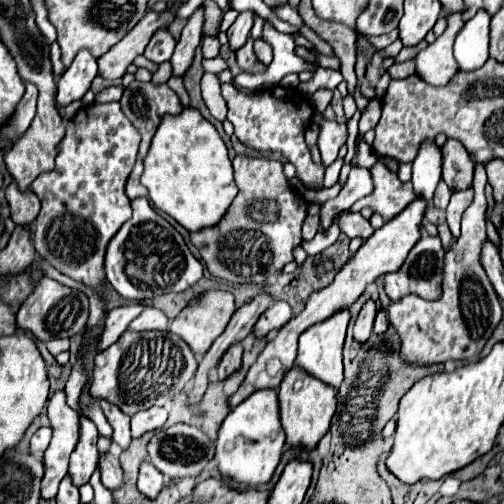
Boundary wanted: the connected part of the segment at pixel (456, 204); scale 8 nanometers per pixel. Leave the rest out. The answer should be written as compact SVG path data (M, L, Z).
M468 188L466 192L456 192L450 198L450 204L446 208L446 222L448 222L450 230L452 230L454 240L460 236L460 218L464 214L464 210L472 204L472 198L474 198L472 188Z

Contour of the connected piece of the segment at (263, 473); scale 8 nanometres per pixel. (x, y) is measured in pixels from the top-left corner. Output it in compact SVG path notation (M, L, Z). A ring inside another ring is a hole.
M272 388L258 390L248 396L242 404L238 404L222 422L218 442L216 442L216 462L224 476L250 484L260 486L266 484L284 450L284 430L280 424L280 408L278 408L278 392Z

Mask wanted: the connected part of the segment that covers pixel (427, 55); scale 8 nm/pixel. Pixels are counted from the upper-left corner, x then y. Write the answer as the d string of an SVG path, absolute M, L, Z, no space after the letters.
M460 14L448 16L446 20L448 28L444 34L438 36L434 44L420 50L416 56L416 74L432 86L446 86L460 72L458 62L452 56L452 44L464 26L464 20Z

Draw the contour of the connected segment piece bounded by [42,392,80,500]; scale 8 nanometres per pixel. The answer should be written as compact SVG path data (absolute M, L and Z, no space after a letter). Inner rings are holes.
M56 392L46 402L46 412L52 428L52 442L44 452L46 476L42 480L42 498L52 500L60 480L68 474L68 458L74 452L80 436L80 414L68 408L64 392Z

